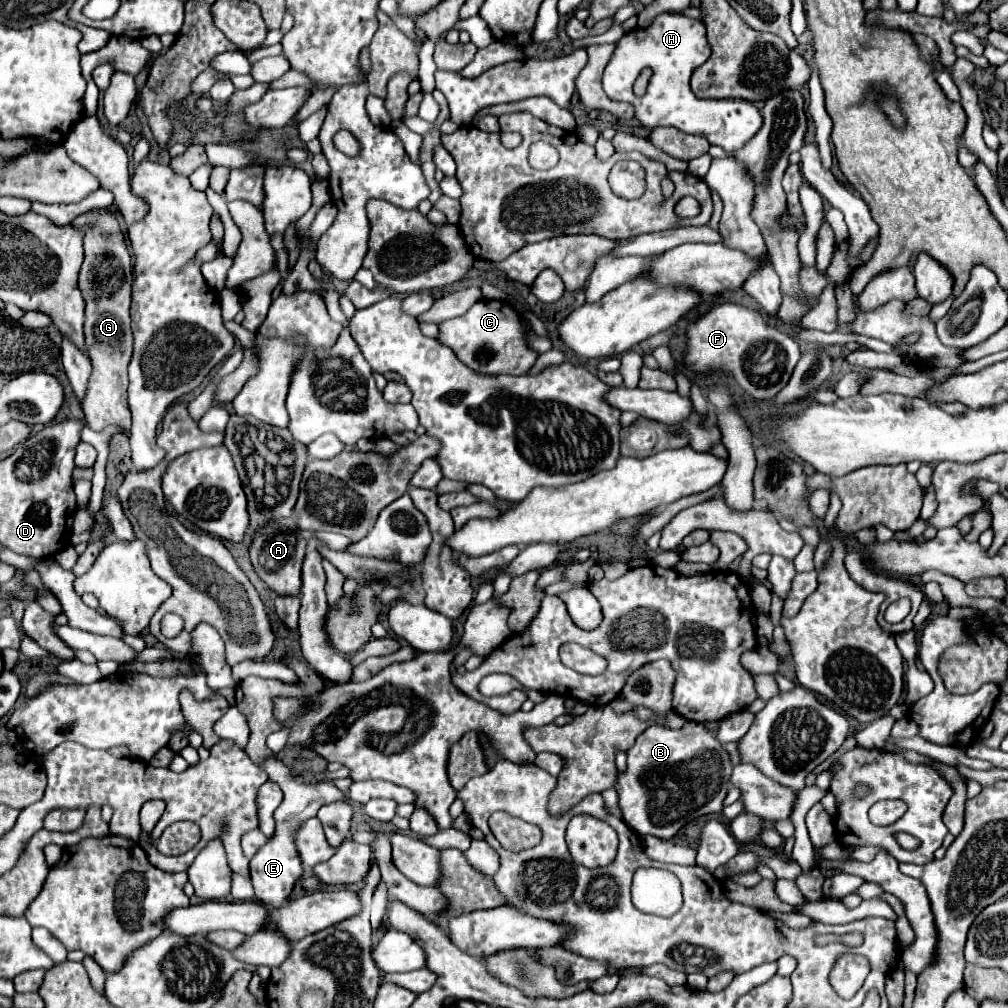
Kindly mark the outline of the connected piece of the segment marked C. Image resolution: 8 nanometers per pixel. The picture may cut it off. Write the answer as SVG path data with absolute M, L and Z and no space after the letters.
M500 300L476 302L466 314L456 316L452 320L444 320L440 324L438 340L452 348L454 354L472 370L482 374L526 374L536 354L524 346L524 338L520 338L520 318L516 318L516 310Z

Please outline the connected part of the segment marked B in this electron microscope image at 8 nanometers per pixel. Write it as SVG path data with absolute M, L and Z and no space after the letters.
M686 722L680 730L668 730L662 726L648 726L628 752L628 768L624 774L618 774L616 792L620 796L620 808L624 822L638 834L672 838L676 832L704 814L720 814L722 800L728 792L728 778L732 772L730 758L722 744L704 730L704 724Z

